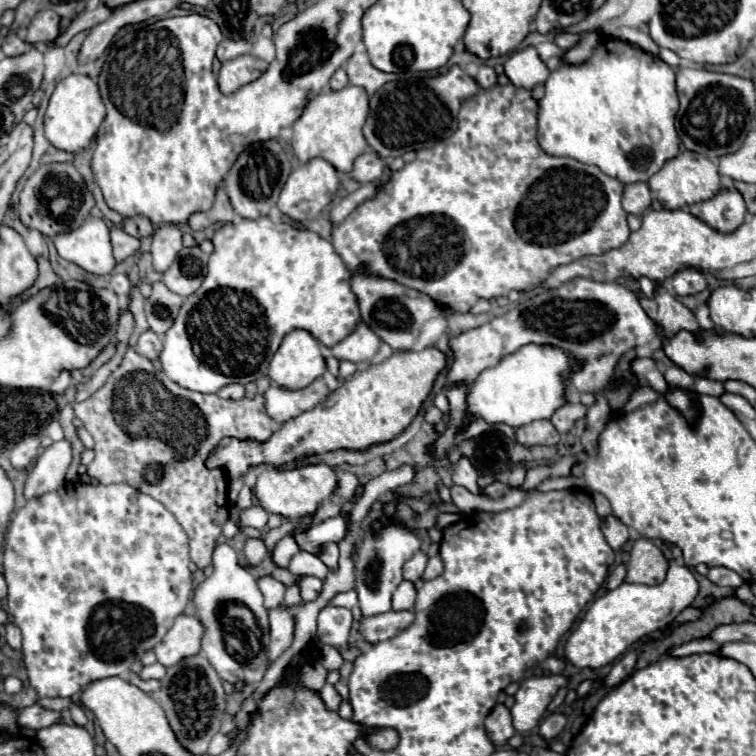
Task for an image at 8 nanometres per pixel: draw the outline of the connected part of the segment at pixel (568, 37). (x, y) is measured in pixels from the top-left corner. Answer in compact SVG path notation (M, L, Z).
M556 34L556 38L554 38L554 44L558 46L558 48L562 48L562 50L570 50L574 44L578 44L578 40L580 40L580 36L576 36L576 34Z

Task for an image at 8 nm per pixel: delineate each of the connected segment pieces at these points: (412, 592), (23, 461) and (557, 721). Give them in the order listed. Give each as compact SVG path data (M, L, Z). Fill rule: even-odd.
M400 582L392 594L392 610L412 610L416 600L416 588L412 582Z
M26 434L20 438L20 442L14 444L14 448L10 450L10 460L14 464L14 468L28 468L34 458L38 456L38 446L40 446L40 436L38 434Z
M556 712L556 714L550 714L548 718L544 718L544 720L540 722L538 734L540 734L540 738L544 738L544 740L552 740L552 738L556 738L556 736L564 730L564 726L566 726L566 716Z

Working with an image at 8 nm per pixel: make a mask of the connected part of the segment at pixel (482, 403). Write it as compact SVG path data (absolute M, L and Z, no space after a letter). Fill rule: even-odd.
M526 344L514 354L504 356L494 368L486 368L474 380L466 394L466 420L486 420L488 424L508 424L512 428L534 420L550 420L550 416L566 404L568 380L582 370L582 362L566 350L550 344Z

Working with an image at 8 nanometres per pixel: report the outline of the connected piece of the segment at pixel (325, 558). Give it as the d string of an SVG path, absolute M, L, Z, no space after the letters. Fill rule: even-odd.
M326 544L320 548L320 560L328 566L328 568L336 568L338 566L338 544Z

